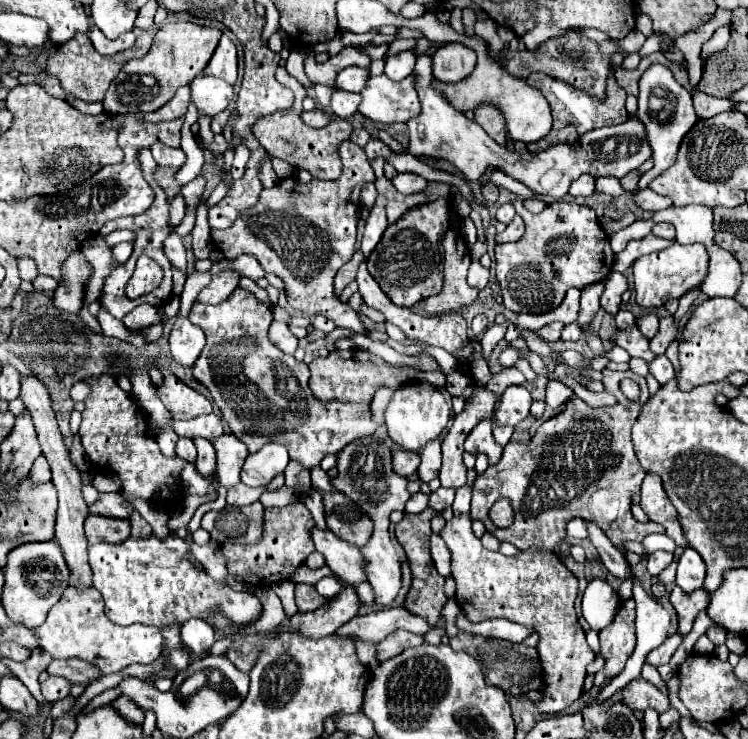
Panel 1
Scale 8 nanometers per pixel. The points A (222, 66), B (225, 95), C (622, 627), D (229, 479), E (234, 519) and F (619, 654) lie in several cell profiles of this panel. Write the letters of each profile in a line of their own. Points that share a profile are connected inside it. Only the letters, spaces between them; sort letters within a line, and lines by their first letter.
A
B
C F
D
E

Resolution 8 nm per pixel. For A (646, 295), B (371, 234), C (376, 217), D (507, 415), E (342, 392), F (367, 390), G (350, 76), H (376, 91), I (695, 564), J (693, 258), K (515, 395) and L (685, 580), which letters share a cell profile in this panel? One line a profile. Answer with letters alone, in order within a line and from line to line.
A J
B C
D K
E F
G
H
I L

